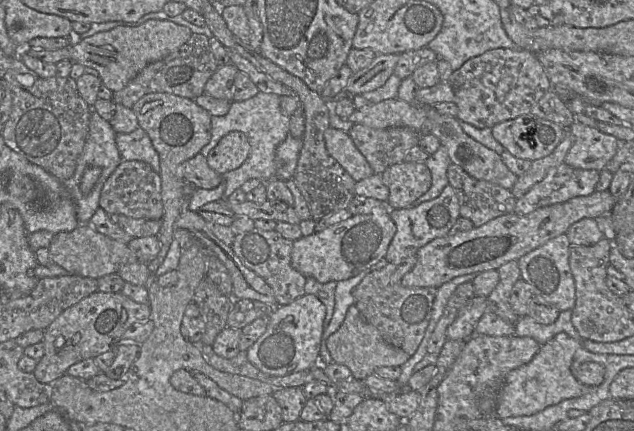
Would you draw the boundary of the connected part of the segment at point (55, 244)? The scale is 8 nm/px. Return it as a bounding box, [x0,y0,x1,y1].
[49,224,138,279]

